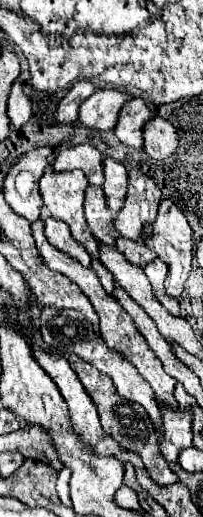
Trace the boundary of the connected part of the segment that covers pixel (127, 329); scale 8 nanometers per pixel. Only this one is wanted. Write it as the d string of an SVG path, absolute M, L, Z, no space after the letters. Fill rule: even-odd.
M36 221L36 223L32 225L32 235L34 235L34 239L36 239L36 247L38 247L42 259L46 261L46 265L52 267L54 271L60 271L60 273L66 275L68 279L72 279L72 281L84 291L84 295L88 295L88 299L92 301L92 305L94 305L94 309L96 309L96 313L98 313L98 319L100 319L100 333L102 333L102 337L106 339L108 347L120 351L120 353L138 369L138 373L150 383L150 387L152 387L156 399L164 401L164 403L166 403L168 407L172 407L172 409L178 409L178 401L174 399L174 385L176 385L176 379L172 379L172 377L164 371L160 359L152 353L152 349L148 347L148 343L142 339L142 335L140 335L138 329L134 327L130 315L120 307L120 303L118 303L114 297L110 297L110 295L104 291L104 287L100 285L100 279L96 277L96 273L94 273L92 269L84 269L76 259L68 257L66 253L58 251L56 247L52 247L52 245L48 243L46 235L44 235L44 221Z

